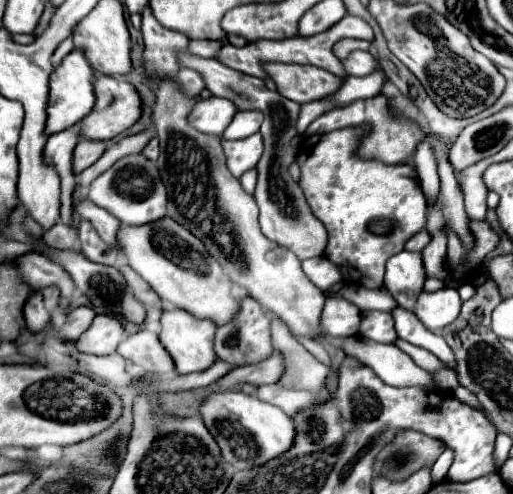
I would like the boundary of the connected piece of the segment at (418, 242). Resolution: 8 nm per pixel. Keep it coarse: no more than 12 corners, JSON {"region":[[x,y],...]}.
{"region":[[427,229],[407,241],[407,251],[417,251],[429,245],[431,233]]}

